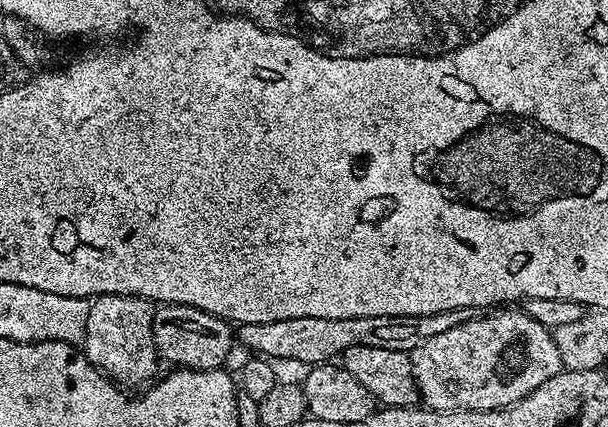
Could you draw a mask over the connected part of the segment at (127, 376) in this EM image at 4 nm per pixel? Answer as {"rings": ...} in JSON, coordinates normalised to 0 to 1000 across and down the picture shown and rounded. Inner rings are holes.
{"rings":[[[196,684],[156,693],[148,703],[140,829],[163,867],[196,902],[238,902],[262,878],[263,836],[252,796],[255,724],[255,714],[235,693],[199,693]]]}

